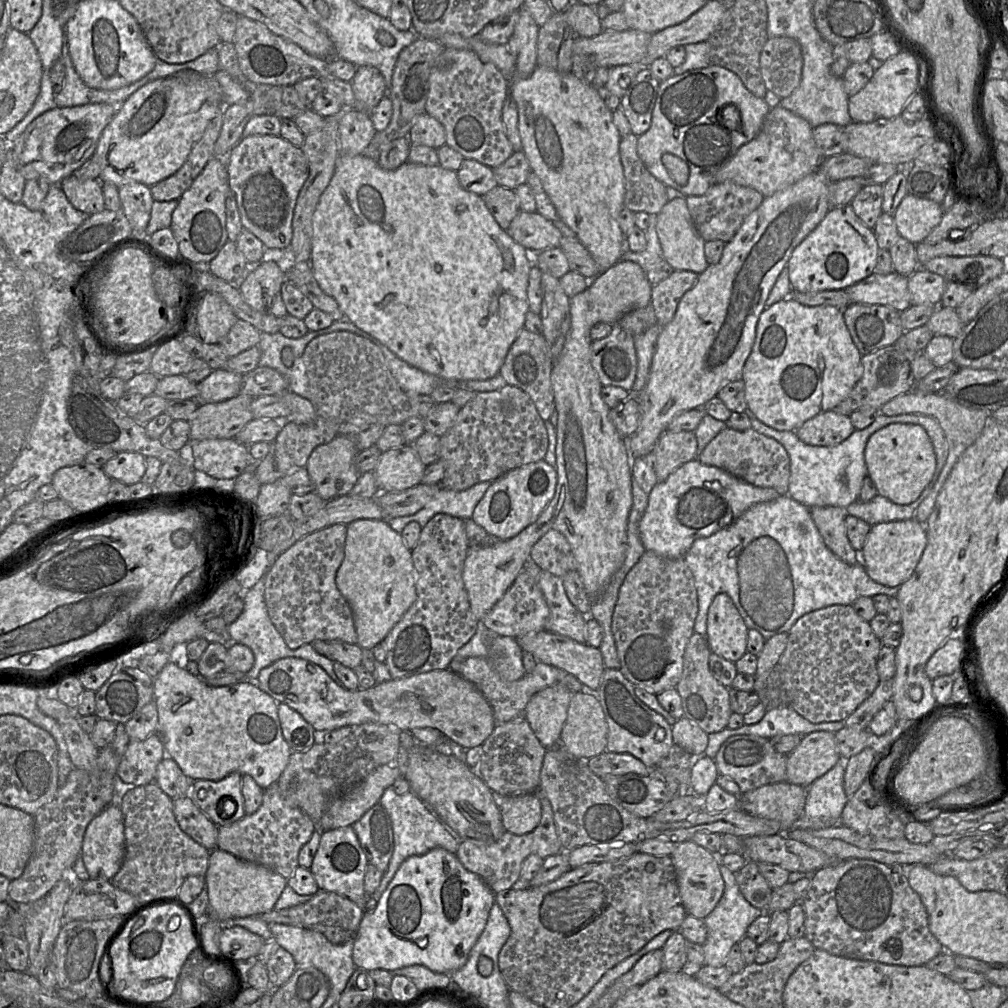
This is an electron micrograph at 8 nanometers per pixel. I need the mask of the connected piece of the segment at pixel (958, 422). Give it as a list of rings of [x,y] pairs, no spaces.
[[[911,390],[909,392],[894,397],[879,409],[880,413],[886,416],[896,416],[908,413],[918,413],[931,416],[938,421],[940,427],[942,428],[946,436],[947,458],[945,464],[933,489],[931,490],[929,495],[923,500],[923,502],[918,506],[914,516],[914,519],[917,520],[919,523],[925,524],[933,511],[936,499],[943,485],[945,484],[947,478],[949,477],[953,466],[960,458],[960,456],[963,454],[963,452],[970,445],[972,445],[975,442],[975,440],[979,437],[983,428],[988,422],[990,412],[982,409],[975,409],[964,406],[956,400],[954,400],[953,398],[947,396],[943,392],[924,393],[915,390]]]

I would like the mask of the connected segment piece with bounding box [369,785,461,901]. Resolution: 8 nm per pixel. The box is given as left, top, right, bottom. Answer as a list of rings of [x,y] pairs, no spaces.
[[[391,785],[384,790],[378,803],[387,811],[392,823],[393,853],[387,870],[382,875],[378,888],[373,895],[369,896],[377,901],[387,888],[400,865],[408,857],[425,854],[434,848],[443,848],[456,854],[461,842],[445,828],[428,806],[413,792],[408,791],[405,794],[398,795]]]

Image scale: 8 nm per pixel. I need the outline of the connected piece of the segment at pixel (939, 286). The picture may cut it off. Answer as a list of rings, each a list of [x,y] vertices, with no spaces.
[[[922,267],[908,277],[911,305],[940,305],[948,281],[941,275]]]

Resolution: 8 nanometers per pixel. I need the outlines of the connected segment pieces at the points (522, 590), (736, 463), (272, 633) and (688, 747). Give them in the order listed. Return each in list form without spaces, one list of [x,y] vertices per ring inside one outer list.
[[[522,570],[513,585],[496,605],[481,620],[491,631],[517,639],[529,632],[545,630],[550,609],[535,579],[525,570]]]
[[[726,426],[698,454],[705,465],[723,469],[737,478],[757,487],[773,488],[779,495],[787,495],[790,478],[790,458],[784,446],[752,427],[735,430]]]
[[[264,577],[260,578],[257,583],[248,591],[242,594],[244,603],[243,611],[239,617],[227,626],[227,633],[230,637],[231,643],[240,643],[248,648],[254,654],[254,664],[252,668],[245,674],[247,681],[255,681],[259,672],[276,662],[279,659],[286,657],[296,657],[308,660],[320,666],[325,672],[336,682],[340,681],[334,673],[332,659],[319,654],[310,644],[304,644],[297,649],[290,649],[285,643],[283,637],[276,630],[275,626],[270,620],[267,607],[264,599]]]
[[[685,716],[672,725],[672,738],[675,745],[694,757],[704,755],[708,746],[708,734]]]

